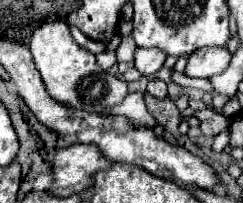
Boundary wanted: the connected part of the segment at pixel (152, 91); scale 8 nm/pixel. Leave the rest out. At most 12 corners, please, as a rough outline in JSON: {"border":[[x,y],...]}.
{"border":[[150,80],[146,92],[166,98],[168,88],[162,80]]}

